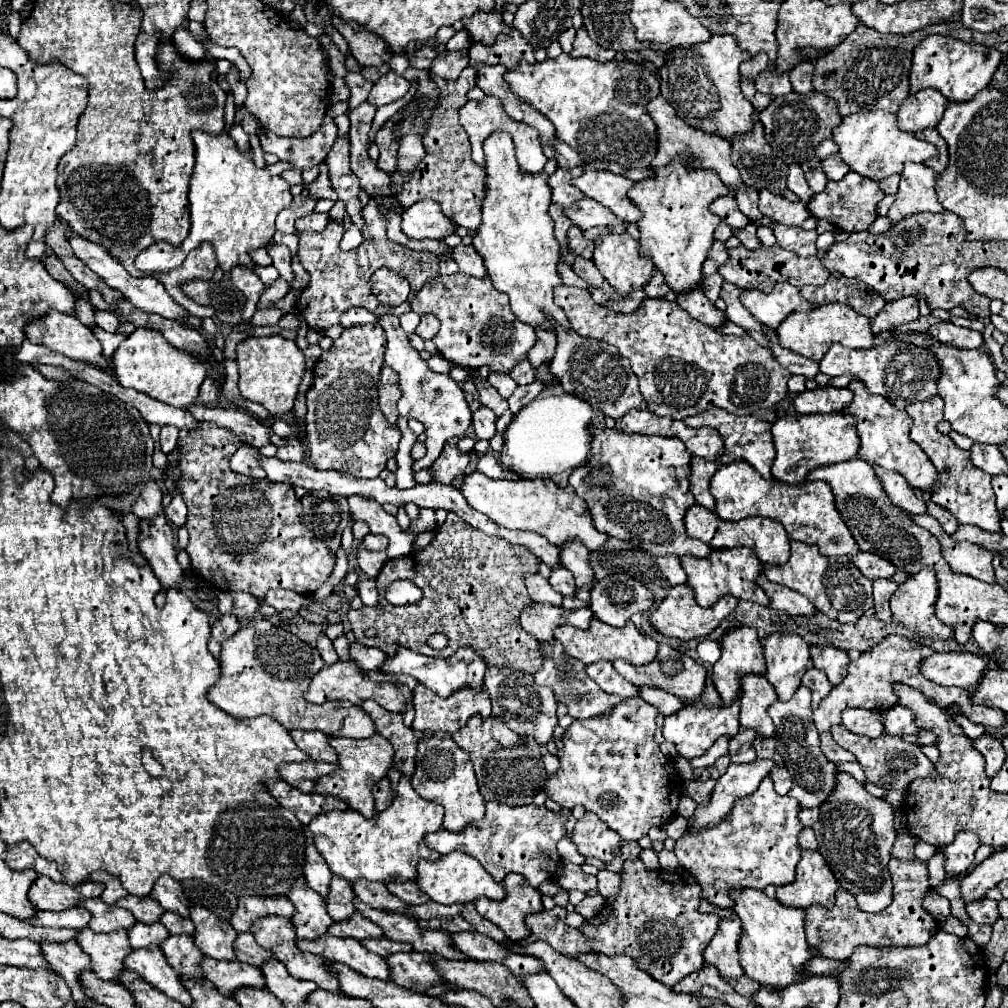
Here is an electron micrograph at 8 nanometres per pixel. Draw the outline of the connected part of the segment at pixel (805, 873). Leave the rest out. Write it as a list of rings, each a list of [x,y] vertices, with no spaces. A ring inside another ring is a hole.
[[[802,850],[802,858],[796,866],[794,884],[780,886],[776,890],[776,900],[784,906],[792,908],[810,908],[814,904],[832,908],[834,896],[838,890],[838,882],[830,872],[828,864],[814,850]]]

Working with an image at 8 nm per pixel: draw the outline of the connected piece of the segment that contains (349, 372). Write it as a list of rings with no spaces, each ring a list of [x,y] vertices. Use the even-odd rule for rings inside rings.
[[[358,324],[358,326],[350,326],[342,332],[340,338],[334,340],[332,350],[322,352],[322,356],[318,358],[316,366],[314,366],[314,384],[308,390],[308,414],[306,414],[306,442],[308,442],[308,452],[310,452],[310,462],[314,464],[314,468],[318,470],[338,470],[344,474],[350,474],[354,478],[378,478],[378,474],[384,470],[386,462],[390,456],[396,454],[398,450],[398,442],[400,442],[400,430],[396,426],[386,424],[382,412],[378,410],[378,372],[382,368],[382,352],[386,350],[386,332],[382,332],[380,324]]]

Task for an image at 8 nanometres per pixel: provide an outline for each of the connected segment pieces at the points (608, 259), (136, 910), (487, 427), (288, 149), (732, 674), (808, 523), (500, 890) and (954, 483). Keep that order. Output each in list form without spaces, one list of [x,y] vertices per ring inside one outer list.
[[[608,234],[598,238],[592,260],[610,286],[622,296],[628,296],[634,290],[644,290],[652,280],[654,266],[648,260],[642,260],[638,242],[628,234]]]
[[[126,896],[122,900],[116,902],[116,906],[120,908],[126,908],[130,910],[138,922],[144,922],[144,924],[154,924],[160,920],[160,916],[166,912],[154,898],[150,896],[144,896],[144,898],[138,898],[138,896]]]
[[[480,408],[472,418],[474,432],[480,440],[490,440],[496,434],[496,414],[488,408]]]
[[[326,116],[318,132],[314,132],[310,140],[286,140],[266,130],[260,130],[258,134],[260,134],[260,144],[265,152],[276,154],[282,162],[290,162],[292,170],[302,172],[306,168],[318,166],[326,158],[330,144],[334,144],[338,136],[338,128],[332,116]]]
[[[736,628],[720,640],[722,656],[714,664],[712,680],[722,702],[728,706],[738,698],[740,682],[748,674],[764,674],[764,650],[756,630]]]
[[[734,460],[730,464],[720,466],[718,472],[712,476],[710,494],[716,498],[716,514],[722,520],[768,516],[784,524],[790,540],[818,544],[824,556],[856,556],[860,550],[850,530],[838,516],[830,486],[826,482],[806,482],[804,486],[790,486],[778,480],[766,480],[758,476],[758,472],[744,460]]]
[[[452,852],[442,856],[436,862],[430,860],[420,860],[418,864],[418,878],[416,884],[420,886],[422,892],[426,892],[434,902],[438,904],[466,904],[466,902],[474,902],[480,896],[486,896],[490,900],[504,900],[506,892],[504,886],[494,882],[494,878],[482,868],[482,864],[478,860],[474,860],[472,856],[466,856],[462,852]]]
[[[932,396],[930,400],[910,404],[906,412],[912,418],[912,428],[910,428],[910,438],[926,452],[934,468],[938,470],[938,484],[932,492],[918,492],[924,500],[936,502],[938,506],[944,506],[952,516],[958,520],[958,524],[972,524],[978,526],[986,532],[1002,532],[1000,528],[1000,512],[996,508],[996,496],[992,490],[992,476],[976,468],[970,460],[970,450],[962,450],[954,444],[954,440],[946,434],[940,434],[936,430],[938,420],[942,420],[942,408],[944,400],[940,396]]]

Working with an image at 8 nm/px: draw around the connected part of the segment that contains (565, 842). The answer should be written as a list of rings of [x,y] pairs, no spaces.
[[[566,834],[560,842],[558,842],[558,854],[564,858],[564,860],[570,860],[570,862],[574,862],[574,864],[584,864],[584,856],[580,854],[580,852],[576,852],[578,848],[574,846],[574,842],[570,840],[570,836]]]

